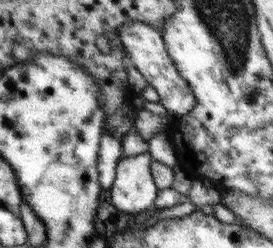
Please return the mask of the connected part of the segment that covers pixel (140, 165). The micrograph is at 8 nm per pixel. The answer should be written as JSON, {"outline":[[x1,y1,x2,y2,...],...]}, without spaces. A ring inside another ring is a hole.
{"outline":[[149,151,119,158,108,197,114,208,134,214,153,207,159,188,153,179,150,163]]}

